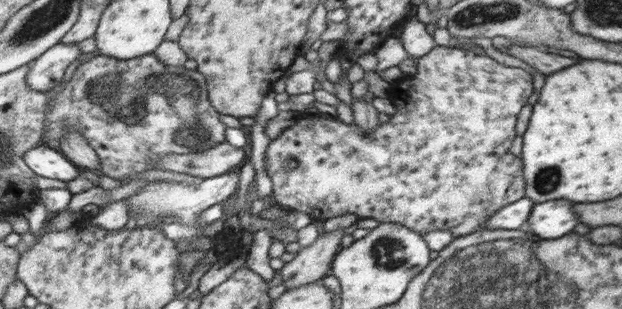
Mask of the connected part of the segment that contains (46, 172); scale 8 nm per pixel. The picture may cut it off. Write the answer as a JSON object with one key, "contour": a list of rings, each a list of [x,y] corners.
{"contour":[[[44,144],[25,153],[24,157],[32,171],[43,178],[61,180],[66,183],[77,179],[82,171],[81,167],[70,160],[64,152]]]}

